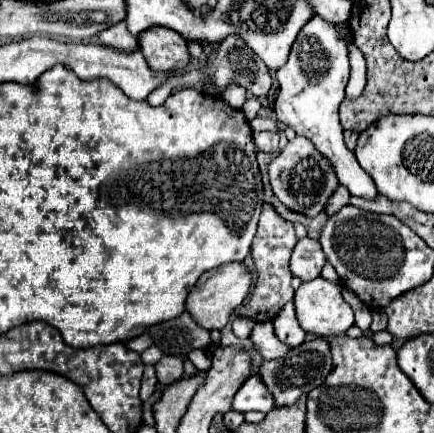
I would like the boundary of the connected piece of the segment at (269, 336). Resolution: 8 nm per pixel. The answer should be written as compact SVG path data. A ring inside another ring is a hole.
M256 322L250 340L256 346L256 352L264 358L264 360L274 360L274 358L282 358L284 354L290 352L290 346L276 340L272 322Z

